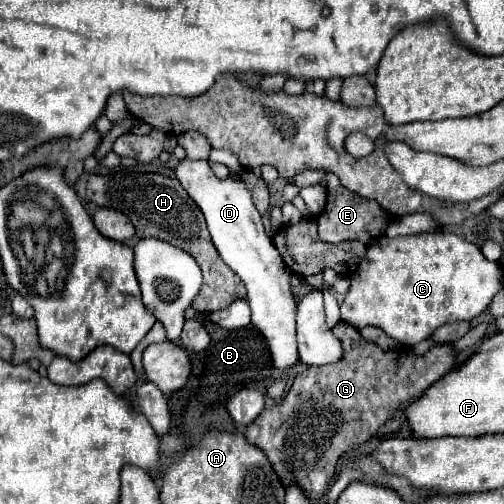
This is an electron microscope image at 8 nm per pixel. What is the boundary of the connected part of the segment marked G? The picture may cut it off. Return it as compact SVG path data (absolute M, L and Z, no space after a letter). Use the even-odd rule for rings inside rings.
M340 321L332 331L344 343L344 359L328 367L308 367L300 375L296 375L292 389L284 397L284 401L270 409L264 409L258 419L254 419L254 423L248 425L244 431L246 441L260 447L268 455L268 461L272 463L282 485L288 487L294 481L310 499L320 499L330 489L336 475L338 459L344 453L368 441L380 429L380 425L398 409L400 403L420 397L434 381L438 381L452 369L458 357L452 345L434 345L426 355L420 357L408 355L402 347L388 353L362 339L360 333L344 321Z

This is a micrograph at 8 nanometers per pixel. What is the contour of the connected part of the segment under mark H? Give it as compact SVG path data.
M116 171L110 175L90 175L86 195L92 203L98 207L110 207L116 211L124 211L132 225L136 227L136 235L142 237L156 237L162 241L168 241L170 245L186 251L196 259L196 263L202 269L202 289L192 301L192 309L198 313L214 313L236 299L246 297L246 287L242 279L220 259L202 211L194 201L188 197L188 193L182 189L180 181L174 177L166 177L160 173L136 173L136 171Z

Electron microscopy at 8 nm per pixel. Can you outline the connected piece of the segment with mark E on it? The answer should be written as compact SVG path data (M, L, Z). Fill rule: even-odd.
M330 173L328 175L328 203L326 203L326 209L322 211L322 215L316 221L318 221L320 239L324 239L328 243L360 241L360 243L366 245L366 243L372 243L372 239L378 239L378 237L384 235L384 231L386 231L386 227L390 223L390 217L376 201L368 201L368 199L348 191L336 179L336 175Z

